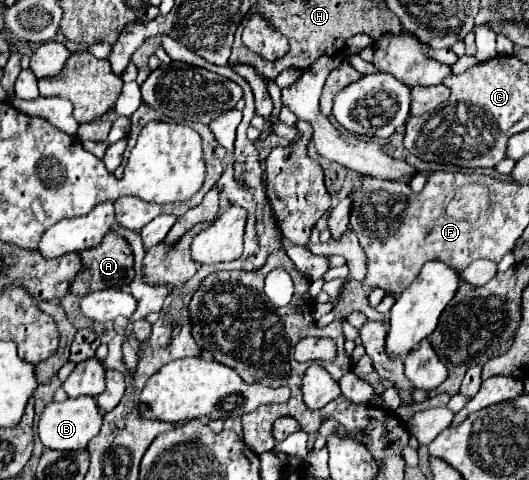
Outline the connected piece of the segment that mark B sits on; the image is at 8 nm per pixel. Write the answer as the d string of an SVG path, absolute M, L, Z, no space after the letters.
M82 395L76 399L66 399L64 403L50 403L38 421L38 437L46 449L54 451L78 451L86 449L92 437L98 435L102 425L102 411L96 405L94 397Z

